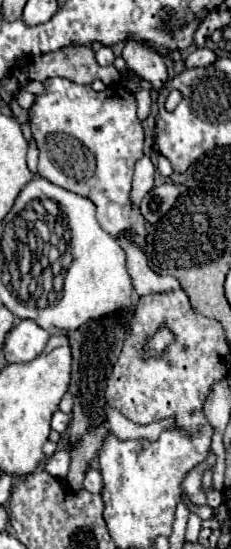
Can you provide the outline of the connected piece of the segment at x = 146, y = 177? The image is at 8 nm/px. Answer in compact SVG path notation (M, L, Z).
M144 156L142 160L138 160L136 170L134 170L134 182L132 182L132 190L130 190L130 202L134 206L140 204L140 200L150 192L150 188L154 186L154 164L150 162L148 156Z

